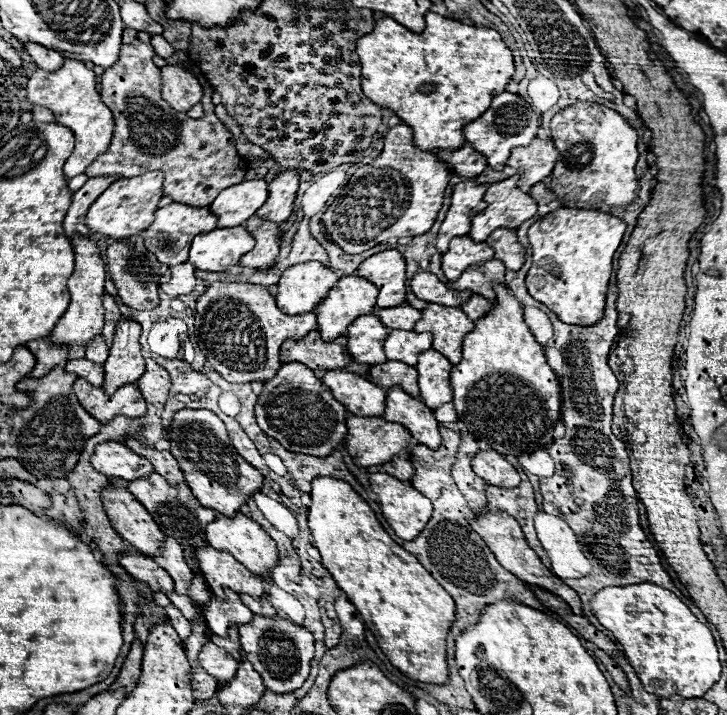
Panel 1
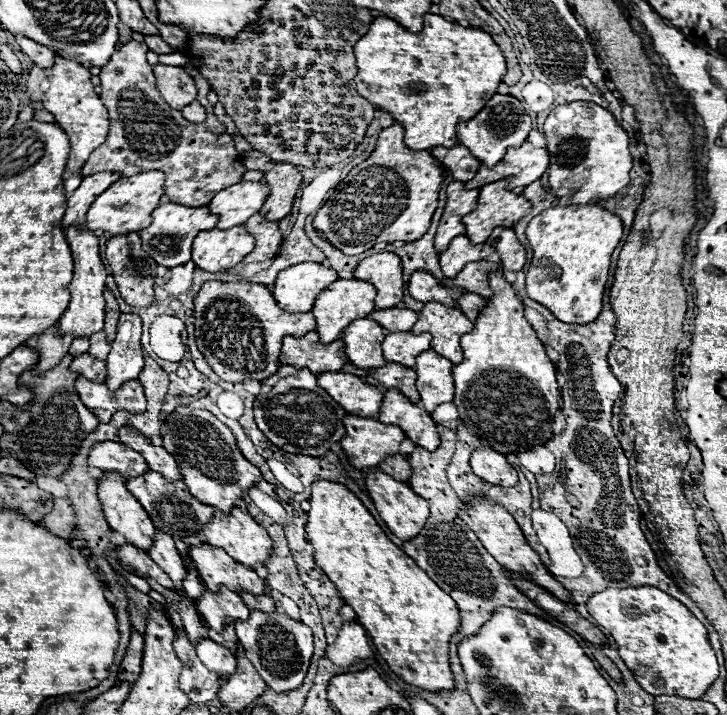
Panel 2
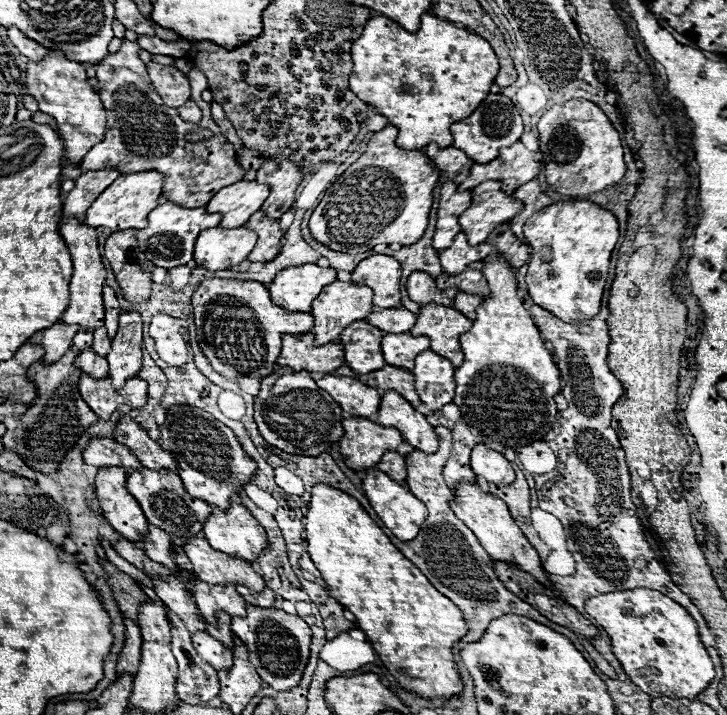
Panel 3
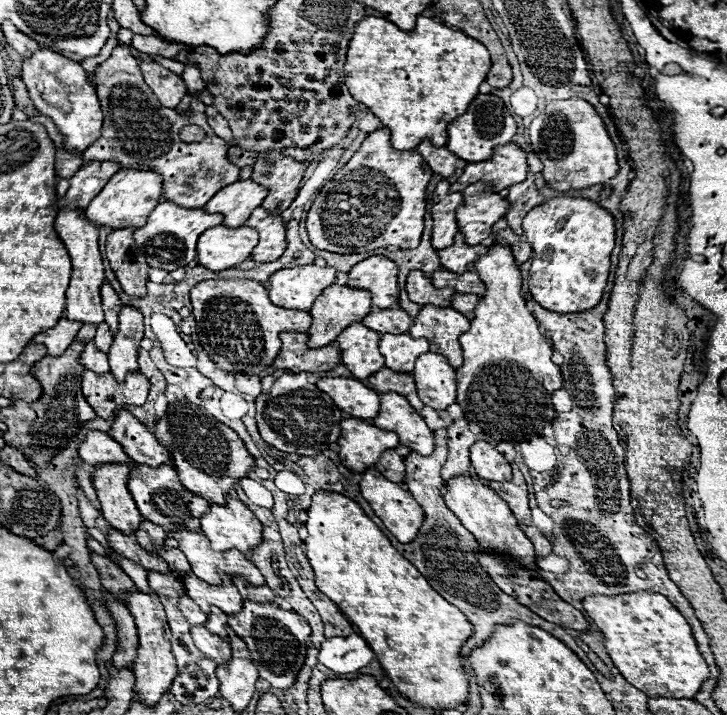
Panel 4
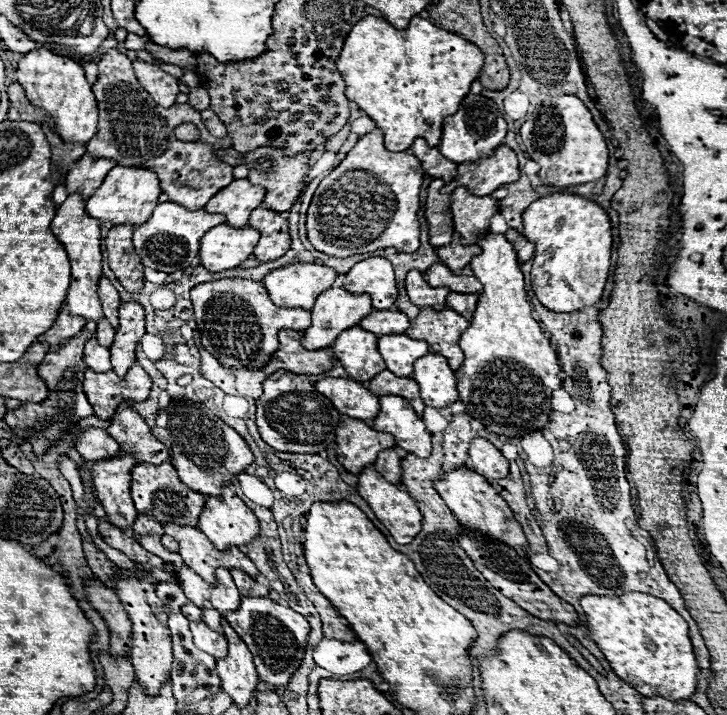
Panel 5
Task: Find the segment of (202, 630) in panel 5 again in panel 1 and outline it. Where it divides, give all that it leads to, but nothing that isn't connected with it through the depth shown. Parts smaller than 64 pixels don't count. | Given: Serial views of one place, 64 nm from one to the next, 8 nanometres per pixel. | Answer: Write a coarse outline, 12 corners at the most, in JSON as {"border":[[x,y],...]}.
{"border":[[202,646],[202,668],[220,682],[230,682],[238,668],[224,648]]}

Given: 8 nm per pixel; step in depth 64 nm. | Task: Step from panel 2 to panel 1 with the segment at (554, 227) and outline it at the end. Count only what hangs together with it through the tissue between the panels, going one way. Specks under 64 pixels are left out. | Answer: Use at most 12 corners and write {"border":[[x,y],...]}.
{"border":[[560,208],[528,228],[528,294],[562,322],[602,318],[626,224]]}

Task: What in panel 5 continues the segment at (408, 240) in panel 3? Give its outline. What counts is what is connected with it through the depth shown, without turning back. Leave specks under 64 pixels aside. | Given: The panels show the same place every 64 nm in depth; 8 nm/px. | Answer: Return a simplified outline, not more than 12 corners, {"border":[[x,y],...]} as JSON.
{"border":[[360,136],[318,184],[318,252],[418,250],[416,156]]}

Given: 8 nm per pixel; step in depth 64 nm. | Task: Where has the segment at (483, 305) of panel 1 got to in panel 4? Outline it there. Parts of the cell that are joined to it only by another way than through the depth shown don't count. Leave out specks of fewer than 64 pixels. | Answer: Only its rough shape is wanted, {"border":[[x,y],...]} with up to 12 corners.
{"border":[[454,294],[452,308],[464,314],[474,318],[478,304],[476,294]]}

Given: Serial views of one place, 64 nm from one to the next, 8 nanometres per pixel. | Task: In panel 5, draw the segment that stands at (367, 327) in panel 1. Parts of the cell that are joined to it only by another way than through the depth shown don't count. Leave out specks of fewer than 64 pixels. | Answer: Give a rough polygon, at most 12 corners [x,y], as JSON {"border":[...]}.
{"border":[[344,330],[332,344],[352,380],[370,382],[384,370],[378,336]]}

